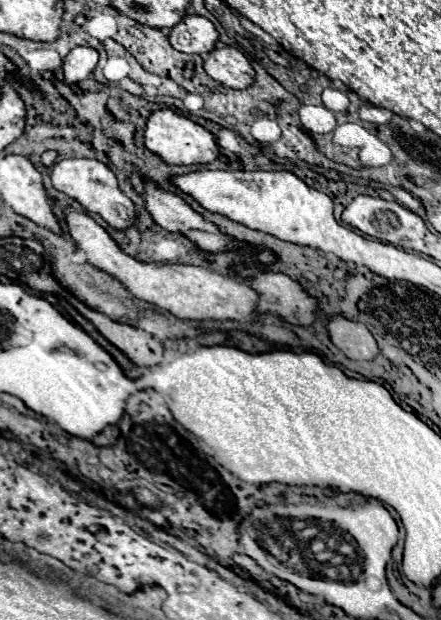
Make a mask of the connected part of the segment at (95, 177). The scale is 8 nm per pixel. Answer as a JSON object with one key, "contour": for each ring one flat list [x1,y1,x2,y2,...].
{"contour":[[64,159,52,165,52,183,58,191,66,193,74,201,78,201,86,211,100,215,112,229,124,231,134,225,134,217,138,219,134,203,120,191,116,175,98,159]]}

